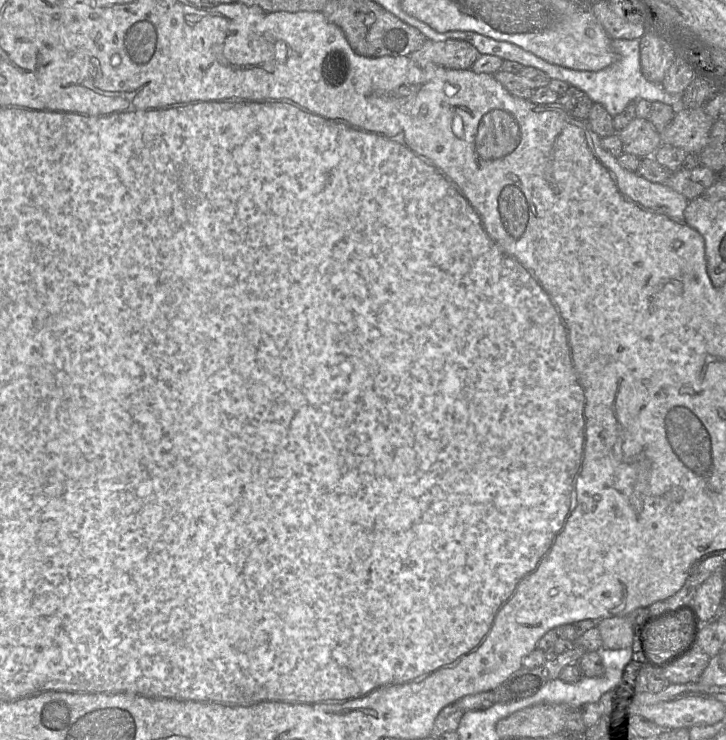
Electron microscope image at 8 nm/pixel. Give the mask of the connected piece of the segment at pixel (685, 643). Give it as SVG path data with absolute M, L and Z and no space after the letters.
M689 611L668 616L650 624L643 635L644 648L657 665L684 654L693 644L696 622Z

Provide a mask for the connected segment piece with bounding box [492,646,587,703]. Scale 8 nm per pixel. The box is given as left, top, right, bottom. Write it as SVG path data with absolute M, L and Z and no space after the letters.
M575 646L569 651L549 658L539 667L522 666L492 690L494 703L513 702L534 695L548 681L557 679L565 666L578 663L585 652L587 651L583 648Z

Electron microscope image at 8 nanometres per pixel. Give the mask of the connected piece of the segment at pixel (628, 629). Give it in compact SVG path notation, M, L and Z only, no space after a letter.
M615 616L597 622L602 648L618 650L632 647L634 628L626 616Z

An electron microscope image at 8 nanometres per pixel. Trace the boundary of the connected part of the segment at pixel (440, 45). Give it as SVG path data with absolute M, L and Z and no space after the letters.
M427 39L418 50L409 55L409 58L419 67L436 64L447 69L467 70L479 56L477 49L463 40Z

